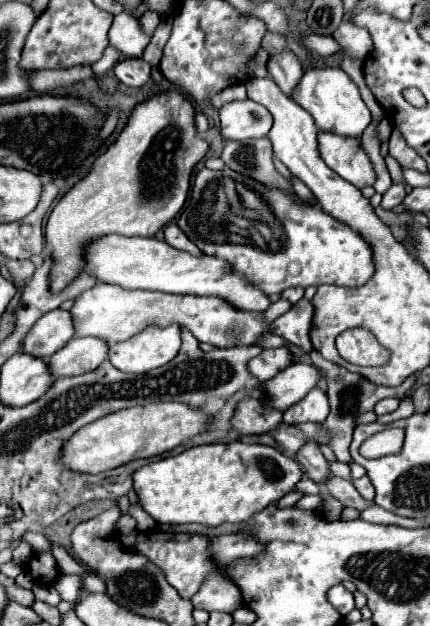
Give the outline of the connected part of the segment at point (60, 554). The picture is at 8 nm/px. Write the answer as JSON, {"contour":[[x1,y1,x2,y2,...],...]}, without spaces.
{"contour":[[54,545,54,547,52,547,52,555,54,555,56,563,58,563,58,569,60,569,64,575,80,575,80,577,86,577,86,575,88,575,86,569,84,569,74,557,70,557,62,547]]}

